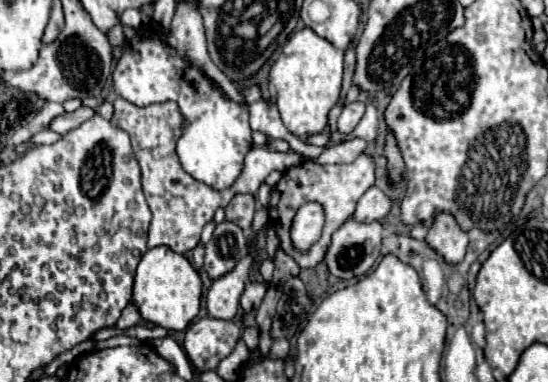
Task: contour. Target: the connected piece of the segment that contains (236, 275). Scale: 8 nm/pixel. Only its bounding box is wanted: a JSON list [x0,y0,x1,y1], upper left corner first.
[206,257,252,321]

